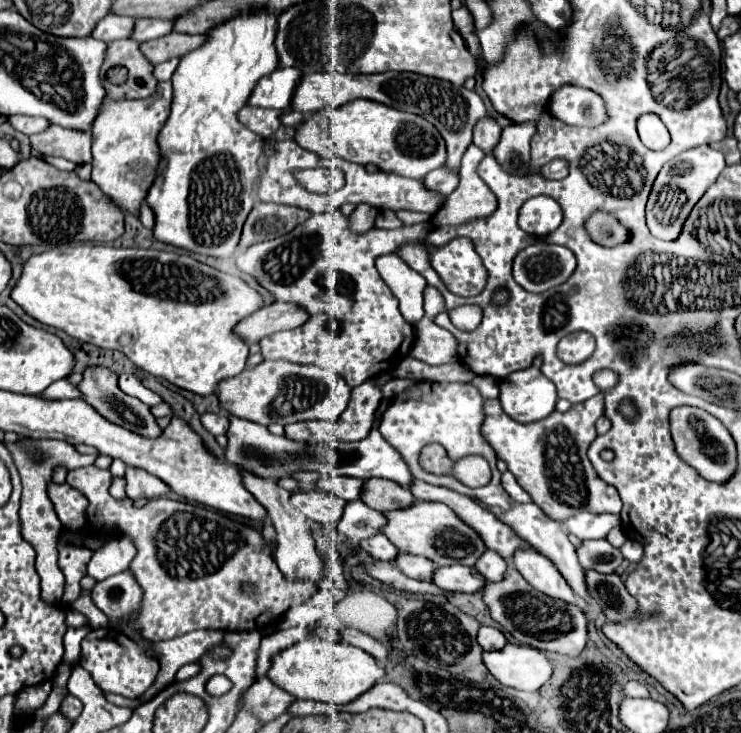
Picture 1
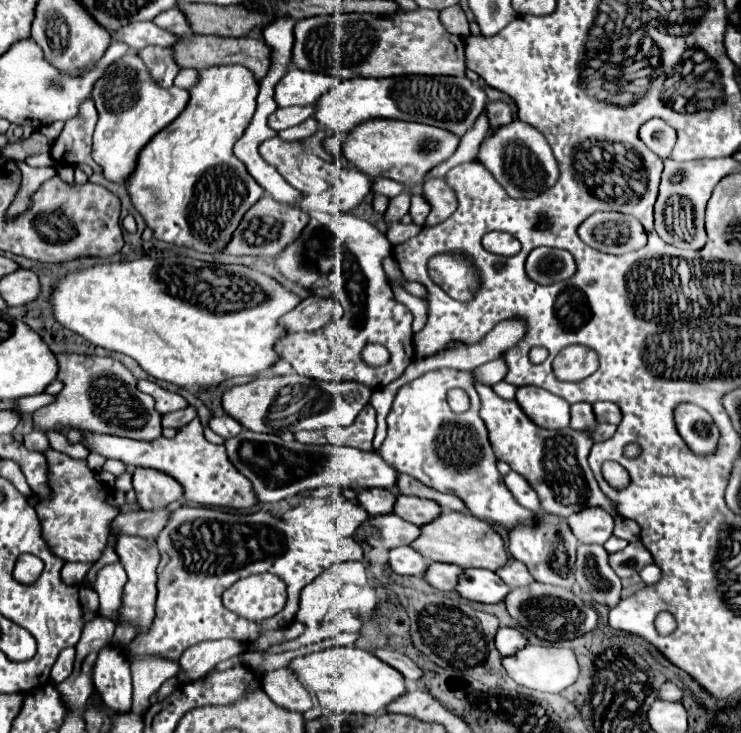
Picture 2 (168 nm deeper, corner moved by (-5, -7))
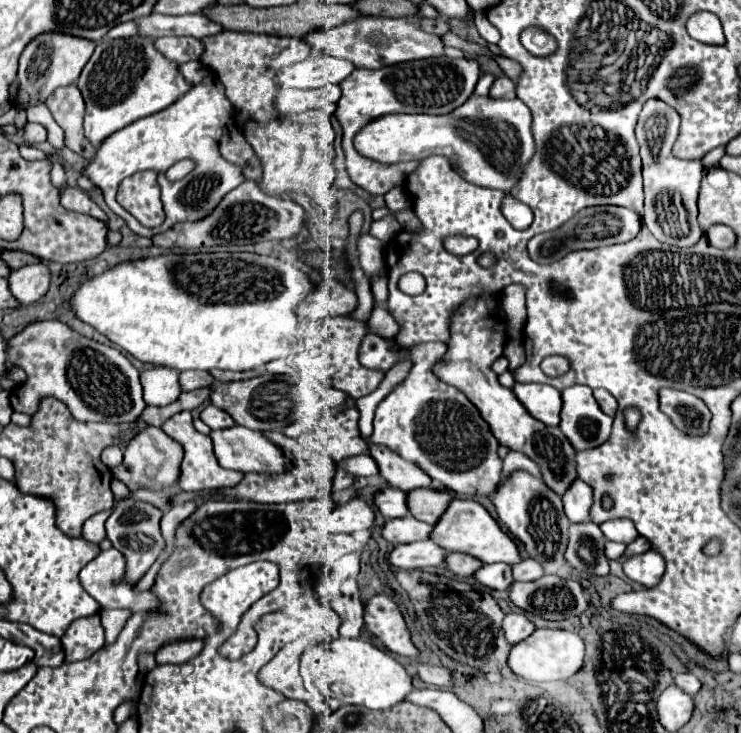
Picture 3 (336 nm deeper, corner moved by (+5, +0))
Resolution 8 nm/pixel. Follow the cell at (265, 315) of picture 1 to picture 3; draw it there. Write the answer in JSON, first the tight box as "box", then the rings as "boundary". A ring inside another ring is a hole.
{"box":[300,279,358,319],"boundary":[[[324,279],[302,303],[300,319],[324,319],[348,315],[356,309],[358,297],[350,285],[344,285],[338,279]]]}

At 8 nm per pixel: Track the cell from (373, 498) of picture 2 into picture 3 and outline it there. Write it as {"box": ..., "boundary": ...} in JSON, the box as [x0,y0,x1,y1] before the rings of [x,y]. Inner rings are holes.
{"box":[374,487,410,519],"boundary":[[[388,487],[388,489],[382,489],[380,493],[376,493],[374,503],[376,503],[376,507],[382,511],[382,515],[384,515],[386,519],[408,517],[410,511],[408,511],[406,497],[408,497],[406,491],[400,491],[400,489]]]}

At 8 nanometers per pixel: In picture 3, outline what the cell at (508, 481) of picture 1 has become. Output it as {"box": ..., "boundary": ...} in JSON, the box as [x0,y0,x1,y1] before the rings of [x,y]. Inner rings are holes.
{"box":[502,451,542,477],"boundary":[[[510,451],[504,459],[504,471],[502,473],[504,473],[504,477],[508,477],[516,469],[524,469],[524,471],[536,475],[536,477],[542,475],[538,465],[534,465],[534,461],[530,461],[530,457],[526,457],[524,453],[518,453],[518,451]]]}

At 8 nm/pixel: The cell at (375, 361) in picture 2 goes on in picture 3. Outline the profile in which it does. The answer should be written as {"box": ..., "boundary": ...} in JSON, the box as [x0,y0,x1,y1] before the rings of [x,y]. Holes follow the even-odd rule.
{"box":[360,335,502,497],"boundary":[[[366,335],[360,345],[360,353],[366,353],[366,357],[362,355],[360,359],[362,363],[366,359],[366,367],[380,369],[384,373],[392,369],[404,355],[412,361],[408,377],[400,381],[376,407],[374,433],[370,441],[386,445],[394,453],[416,463],[448,491],[492,497],[502,479],[498,441],[492,437],[488,423],[482,419],[480,411],[470,403],[470,399],[456,387],[442,383],[430,369],[446,353],[446,343],[428,343],[402,349],[400,345],[394,347],[390,341],[378,335]]]}

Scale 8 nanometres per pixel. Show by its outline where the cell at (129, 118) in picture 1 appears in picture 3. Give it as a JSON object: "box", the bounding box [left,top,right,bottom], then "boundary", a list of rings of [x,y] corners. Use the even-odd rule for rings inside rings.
{"box":[76,35,192,145],"boundary":[[[134,35],[126,39],[100,41],[90,61],[82,69],[76,87],[86,101],[86,137],[94,145],[100,145],[102,139],[114,131],[138,121],[140,117],[166,109],[186,91],[190,91],[192,85],[178,71],[178,63],[170,63],[166,57],[162,57],[162,53],[158,53],[152,37]]]}

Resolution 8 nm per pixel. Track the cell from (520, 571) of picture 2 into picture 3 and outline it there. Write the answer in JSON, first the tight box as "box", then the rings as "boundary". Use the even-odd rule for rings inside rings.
{"box":[512,559,544,581],"boundary":[[[524,559],[522,563],[512,565],[512,573],[514,581],[536,581],[538,577],[544,577],[542,565],[538,565],[538,561],[534,559]]]}

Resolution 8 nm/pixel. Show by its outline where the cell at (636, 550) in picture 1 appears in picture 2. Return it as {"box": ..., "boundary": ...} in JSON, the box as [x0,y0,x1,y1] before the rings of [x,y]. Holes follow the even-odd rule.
{"box":[640,564,660,584],"boundary":[[[648,564],[640,570],[640,578],[646,582],[646,584],[654,584],[660,580],[660,568],[656,564]]]}

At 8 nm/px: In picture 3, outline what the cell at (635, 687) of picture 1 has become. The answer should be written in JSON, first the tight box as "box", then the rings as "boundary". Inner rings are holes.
{"box":[674,673,702,695],"boundary":[[[680,673],[680,675],[676,675],[674,683],[678,683],[678,687],[682,687],[690,695],[696,695],[700,691],[700,687],[702,687],[700,679],[696,675],[692,675],[692,673]]]}

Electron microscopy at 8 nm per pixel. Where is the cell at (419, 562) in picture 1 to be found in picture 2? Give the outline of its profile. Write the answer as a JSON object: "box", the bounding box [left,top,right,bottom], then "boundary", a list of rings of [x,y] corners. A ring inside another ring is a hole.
{"box":[424,564,462,592],"boundary":[[[430,564],[428,572],[424,574],[424,580],[432,588],[436,588],[440,592],[450,592],[450,590],[454,590],[456,580],[458,580],[460,574],[462,574],[460,566],[454,566],[454,564]]]}

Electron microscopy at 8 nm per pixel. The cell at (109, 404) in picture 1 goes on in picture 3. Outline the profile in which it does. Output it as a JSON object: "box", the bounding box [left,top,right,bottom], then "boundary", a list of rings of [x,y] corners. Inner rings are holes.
{"box":[8,321,144,423],"boundary":[[[34,321],[8,339],[12,365],[26,371],[26,381],[10,391],[10,405],[14,411],[32,415],[44,397],[60,399],[76,421],[104,421],[128,423],[138,421],[144,399],[136,367],[114,347],[96,343],[70,329],[62,321]]]}

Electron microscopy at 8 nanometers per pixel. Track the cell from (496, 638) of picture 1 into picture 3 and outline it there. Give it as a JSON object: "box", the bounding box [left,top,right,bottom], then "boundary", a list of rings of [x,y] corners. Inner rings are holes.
{"box":[502,613,534,645],"boundary":[[[508,613],[504,617],[504,623],[502,623],[502,629],[506,633],[506,639],[508,643],[516,645],[520,641],[524,641],[528,635],[534,633],[534,623],[524,615],[524,613]]]}

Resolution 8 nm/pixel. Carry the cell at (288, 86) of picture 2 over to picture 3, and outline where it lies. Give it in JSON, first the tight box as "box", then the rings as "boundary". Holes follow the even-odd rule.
{"box":[276,55,356,89],"boundary":[[[330,55],[306,57],[306,61],[298,61],[286,65],[286,69],[278,71],[276,81],[280,87],[293,89],[317,89],[324,85],[338,85],[356,69],[354,63],[346,59],[336,59]]]}

